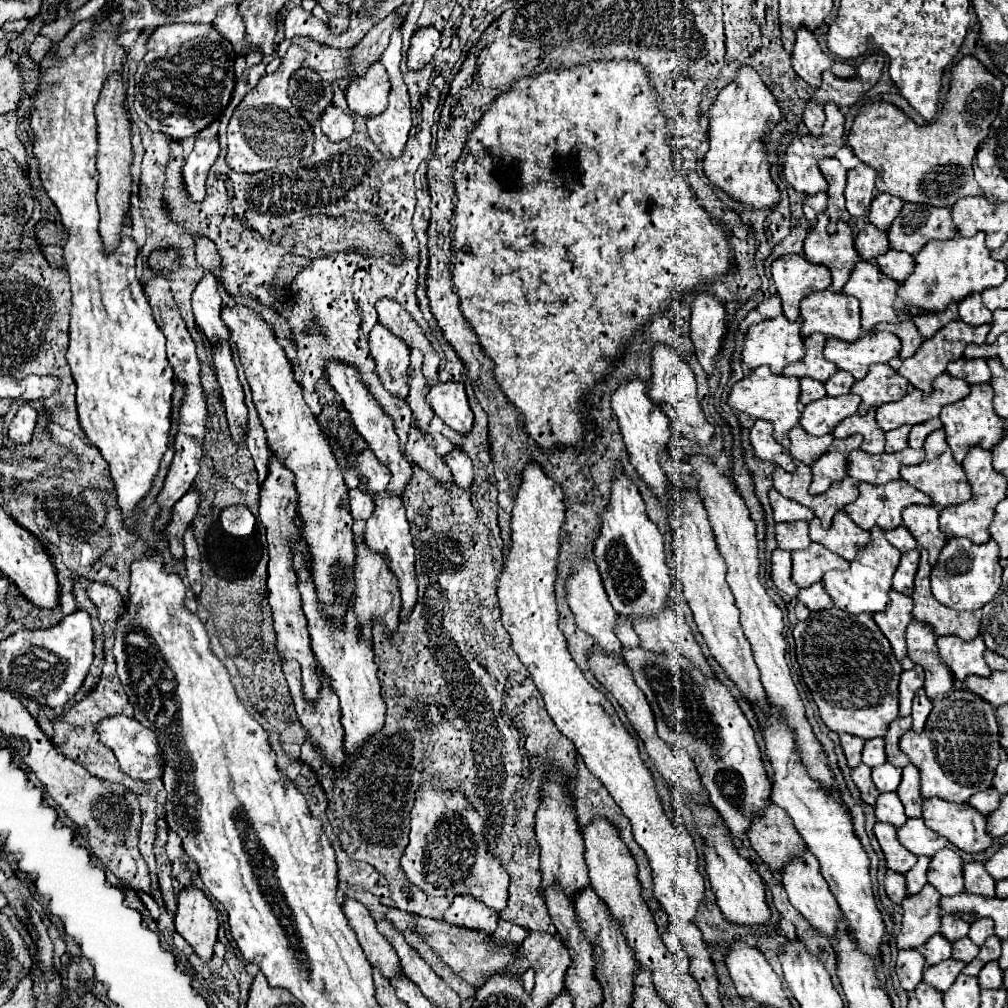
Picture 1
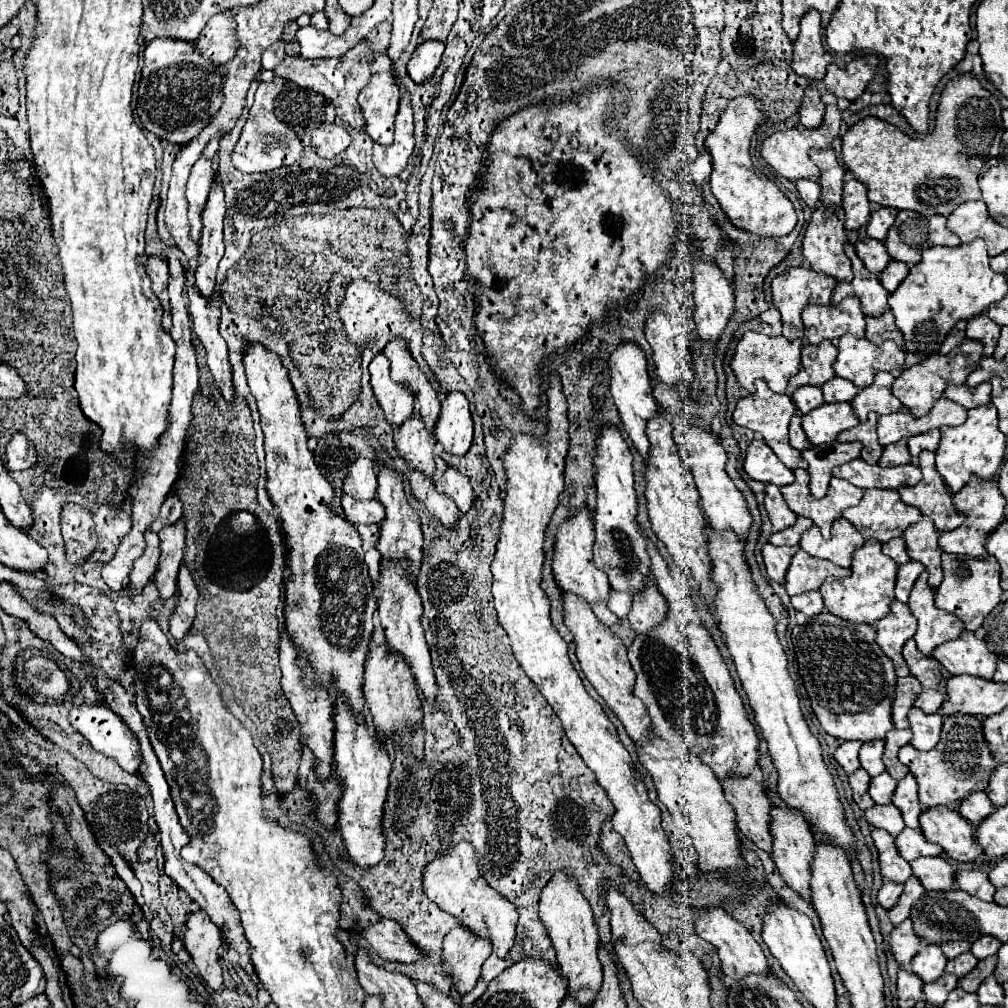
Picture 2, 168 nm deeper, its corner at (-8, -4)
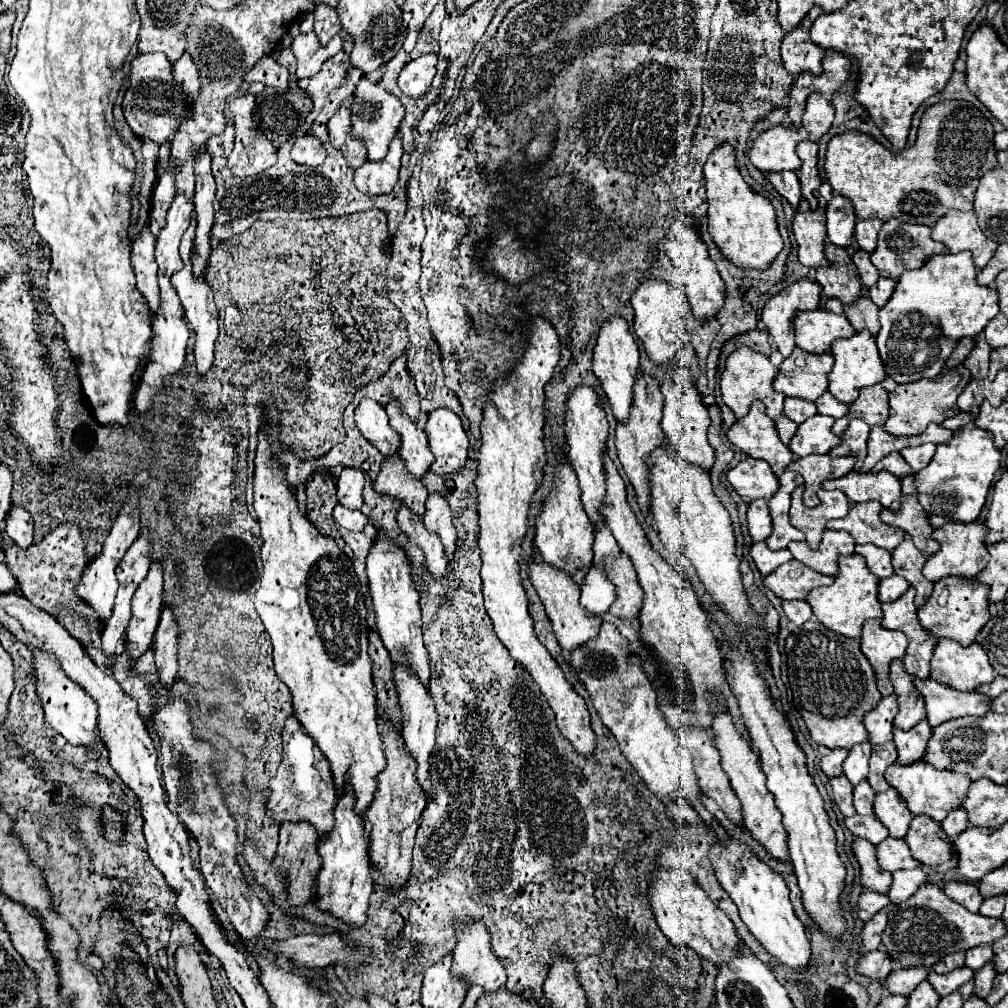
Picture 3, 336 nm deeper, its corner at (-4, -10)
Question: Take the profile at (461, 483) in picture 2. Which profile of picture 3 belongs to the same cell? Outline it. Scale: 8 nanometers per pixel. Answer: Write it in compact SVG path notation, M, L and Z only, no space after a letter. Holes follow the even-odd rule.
M429 494L427 510L423 514L425 526L431 532L437 532L441 536L441 542L445 544L445 550L453 558L455 544L457 544L457 528L453 524L453 512L449 502L441 494Z

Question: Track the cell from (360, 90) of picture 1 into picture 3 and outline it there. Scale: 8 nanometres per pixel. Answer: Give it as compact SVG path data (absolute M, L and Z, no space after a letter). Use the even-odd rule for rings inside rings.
M369 80L357 84L355 102L351 104L351 124L353 124L353 136L363 138L369 160L385 158L389 142L393 140L403 116L405 116L403 104L399 102L399 98L395 98L391 92L387 92L383 86L379 86L377 82L369 82Z

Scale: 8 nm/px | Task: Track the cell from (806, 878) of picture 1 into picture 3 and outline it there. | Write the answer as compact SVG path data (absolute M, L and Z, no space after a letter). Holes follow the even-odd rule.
M729 712L717 714L713 728L715 728L715 748L721 750L723 768L727 772L727 776L731 778L731 786L733 786L737 798L743 804L743 820L745 820L747 830L751 832L753 840L757 840L773 858L781 860L785 866L791 866L787 832L785 832L785 826L783 826L783 820L781 820L783 816L781 816L779 808L775 806L775 796L767 790L767 776L763 774L763 770L759 766L759 756L739 736Z

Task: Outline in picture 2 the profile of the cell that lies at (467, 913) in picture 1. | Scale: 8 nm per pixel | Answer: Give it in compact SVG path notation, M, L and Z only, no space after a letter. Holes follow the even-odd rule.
M457 924L443 940L441 960L447 974L453 978L455 990L463 996L473 990L481 964L491 956L489 940L481 940Z

